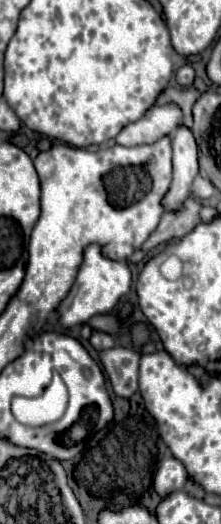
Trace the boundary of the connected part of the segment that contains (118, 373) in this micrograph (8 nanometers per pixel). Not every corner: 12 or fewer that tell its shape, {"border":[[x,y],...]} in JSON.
{"border":[[123,347],[99,351],[113,391],[129,397],[137,385],[139,355]]}

